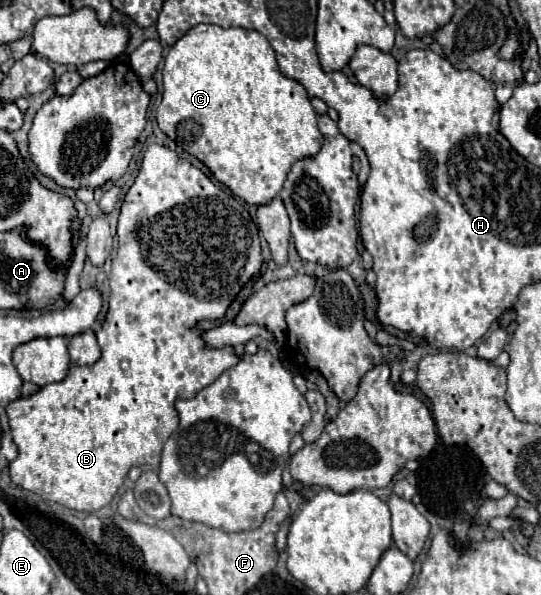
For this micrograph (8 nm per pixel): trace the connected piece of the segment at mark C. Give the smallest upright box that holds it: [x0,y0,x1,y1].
[157,25,323,207]

